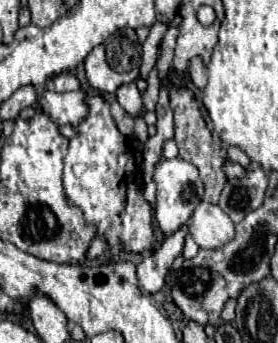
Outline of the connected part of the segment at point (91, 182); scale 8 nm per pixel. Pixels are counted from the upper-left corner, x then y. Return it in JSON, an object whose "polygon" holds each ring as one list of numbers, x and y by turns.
{"polygon":[[85,92,85,104,89,108,83,122,75,126,77,136,69,140,69,150,63,160,63,190,71,206,81,208,87,224,97,228,97,238,107,246,123,246,123,252,141,254,153,248,155,220,153,208,143,198,135,176,135,158,127,150,125,136,115,128,111,120,109,102,97,92]]}

